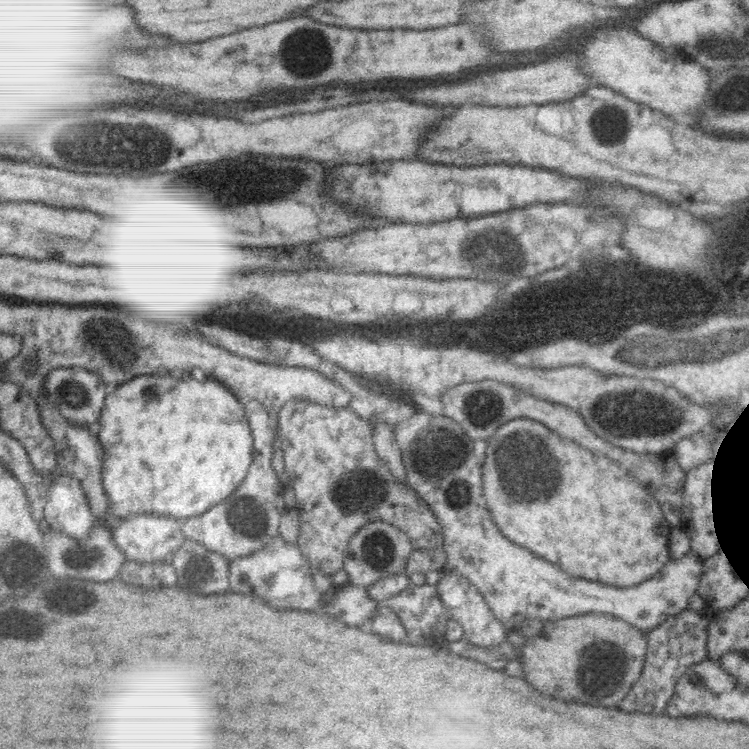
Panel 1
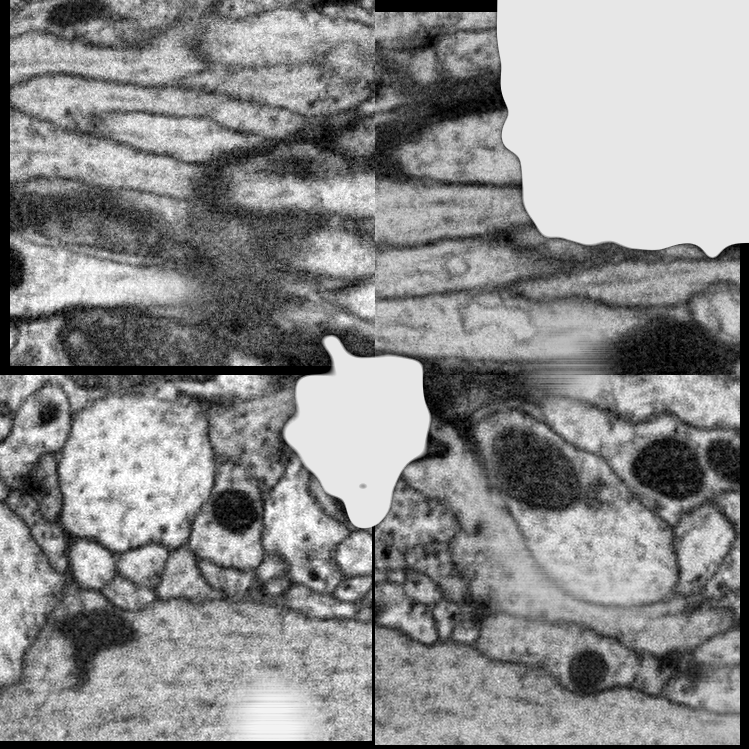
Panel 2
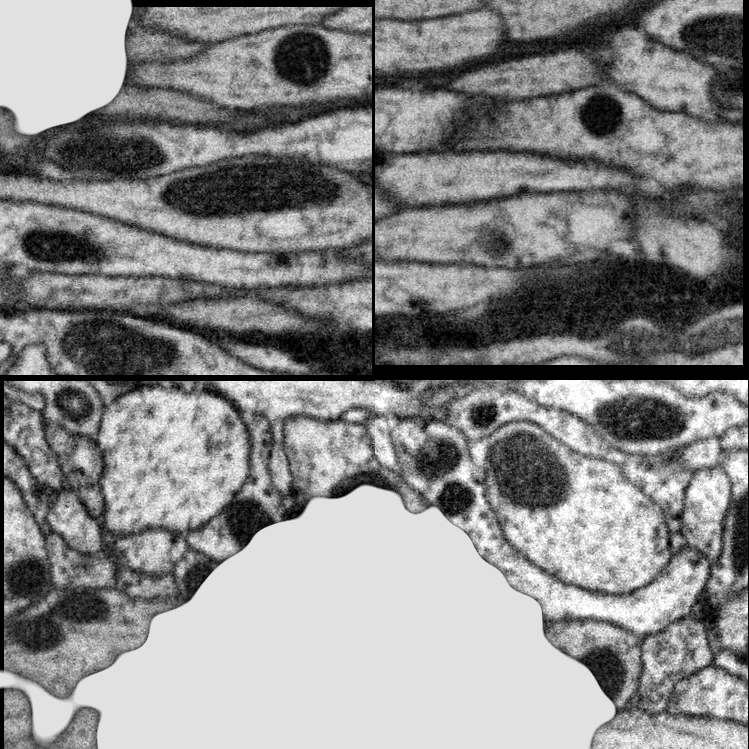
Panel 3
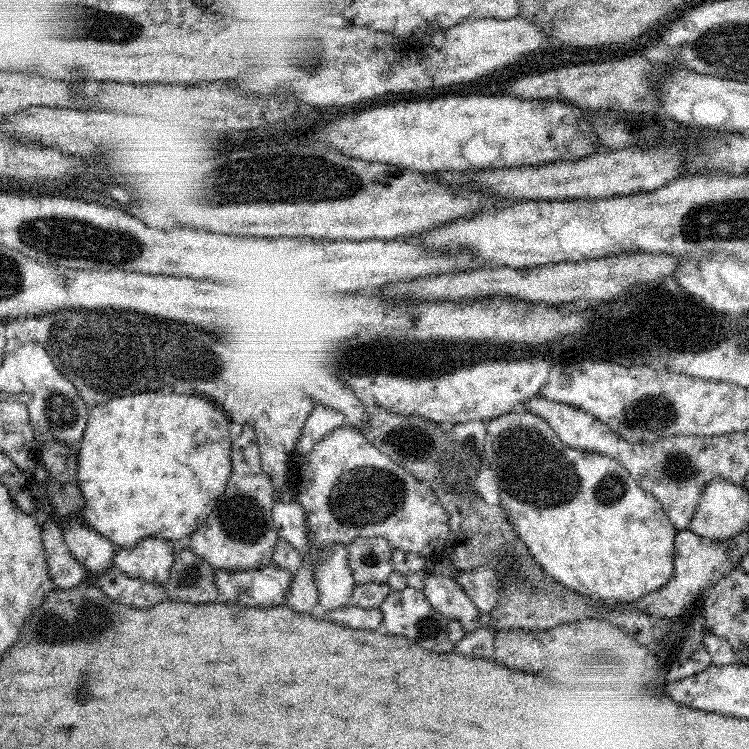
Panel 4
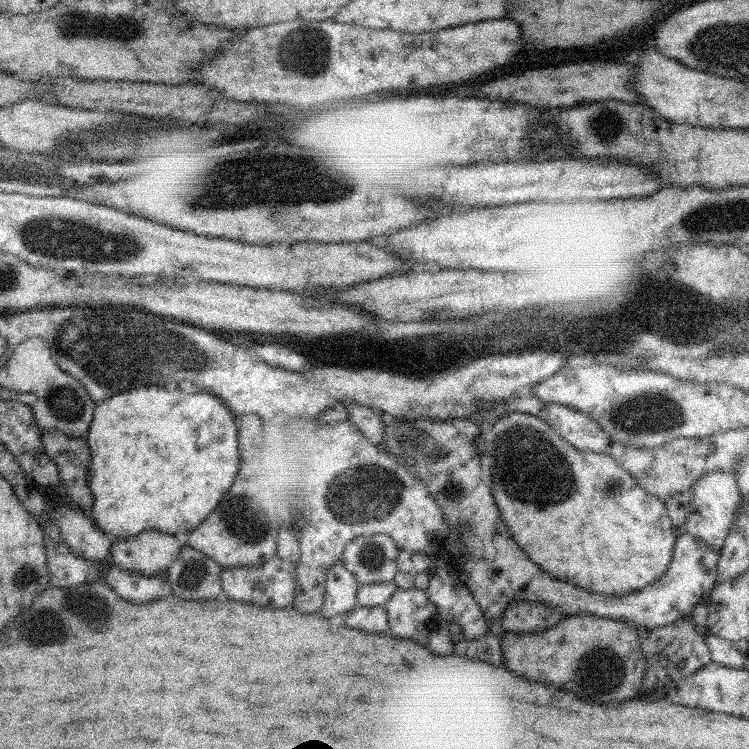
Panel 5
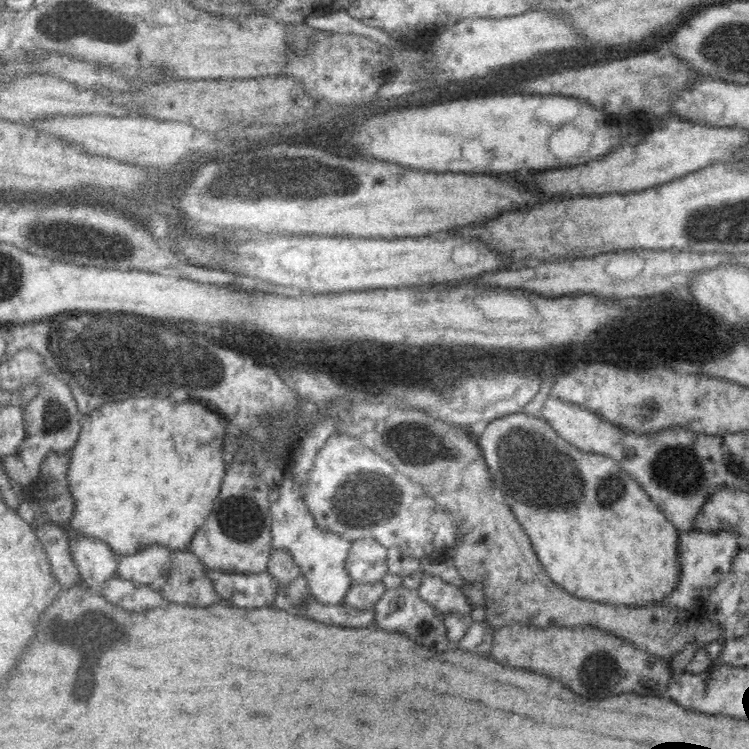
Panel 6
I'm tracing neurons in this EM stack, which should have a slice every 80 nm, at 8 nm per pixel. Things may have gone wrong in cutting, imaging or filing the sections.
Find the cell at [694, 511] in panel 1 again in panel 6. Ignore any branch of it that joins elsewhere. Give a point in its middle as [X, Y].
[736, 510]

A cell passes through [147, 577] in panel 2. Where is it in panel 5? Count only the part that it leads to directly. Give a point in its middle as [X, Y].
[150, 554]

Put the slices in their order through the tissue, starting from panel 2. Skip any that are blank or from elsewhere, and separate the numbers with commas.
2, 6, 4, 5, 3, 1

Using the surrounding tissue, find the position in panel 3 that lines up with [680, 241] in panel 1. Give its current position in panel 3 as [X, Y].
[674, 231]

